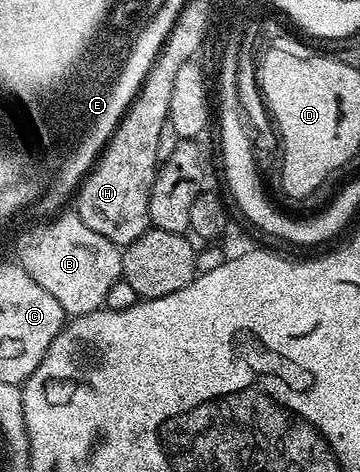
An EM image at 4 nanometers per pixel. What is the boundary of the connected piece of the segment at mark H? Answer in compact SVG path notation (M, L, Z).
M199 25L190 29L192 31L183 36L179 33L171 35L73 199L73 211L81 221L120 249L140 239L151 227L149 197L161 163L157 159L160 128L169 118L169 101L173 101L173 81L177 78L177 71L194 56L191 54L195 51L195 39L201 38L204 30Z

